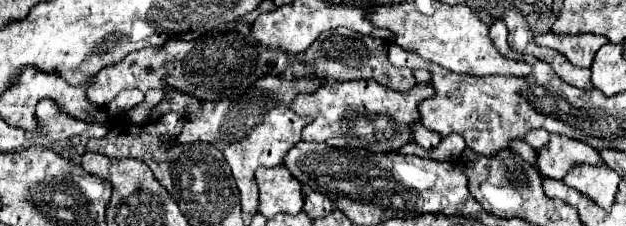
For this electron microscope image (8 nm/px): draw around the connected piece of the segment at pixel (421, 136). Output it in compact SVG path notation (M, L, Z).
M419 125L419 127L413 129L413 141L424 149L429 150L441 143L441 135L431 133L431 131L425 131L425 129Z

